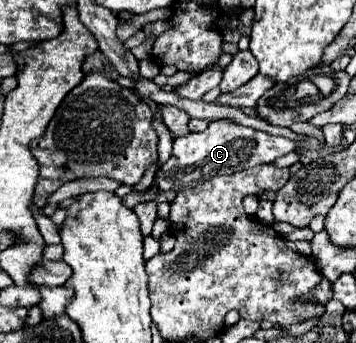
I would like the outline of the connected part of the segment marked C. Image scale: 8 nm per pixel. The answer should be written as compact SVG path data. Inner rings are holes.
M229 119L211 121L203 133L189 133L173 141L173 157L155 173L153 187L159 191L181 191L183 187L195 187L195 183L203 183L203 179L211 179L215 175L231 175L255 165L273 163L277 157L287 155L293 149L295 143L285 137L247 129Z

